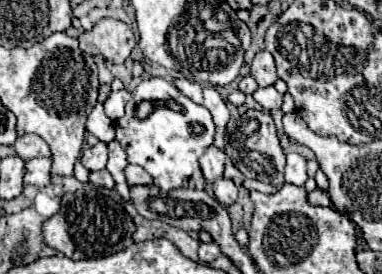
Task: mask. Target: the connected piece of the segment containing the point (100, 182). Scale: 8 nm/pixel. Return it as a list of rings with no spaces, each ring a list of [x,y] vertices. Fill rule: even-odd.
[[[97,170],[97,172],[89,172],[89,182],[97,184],[97,186],[105,186],[105,188],[113,188],[113,178],[107,170]]]

